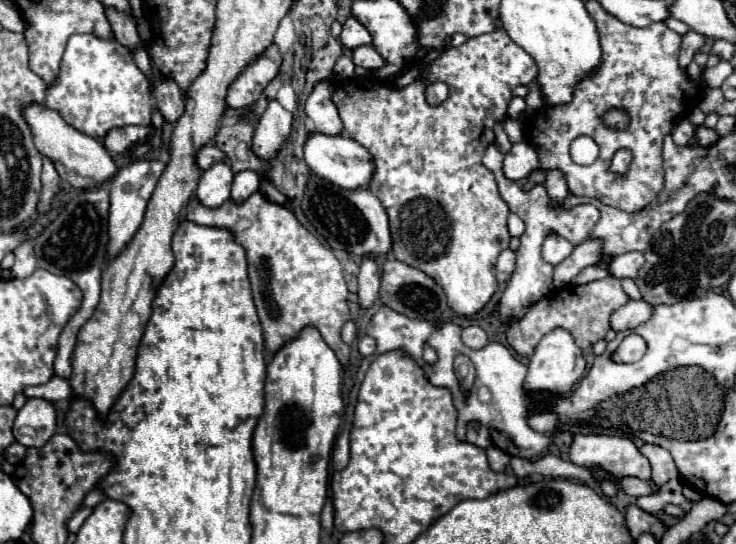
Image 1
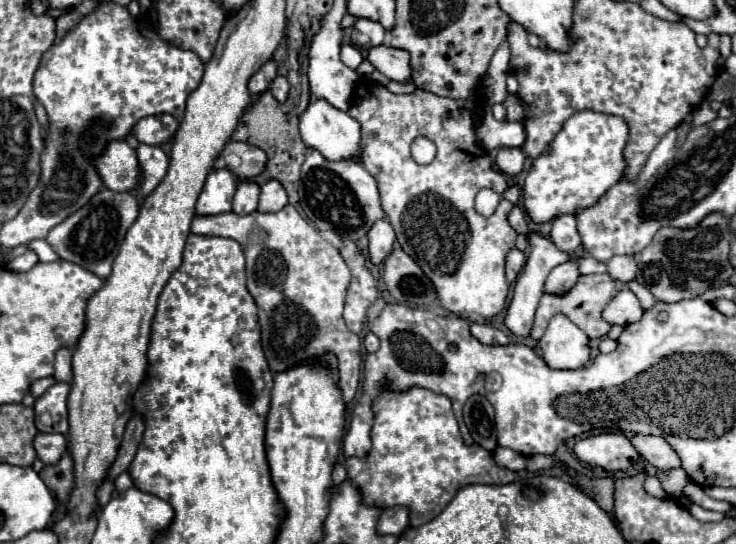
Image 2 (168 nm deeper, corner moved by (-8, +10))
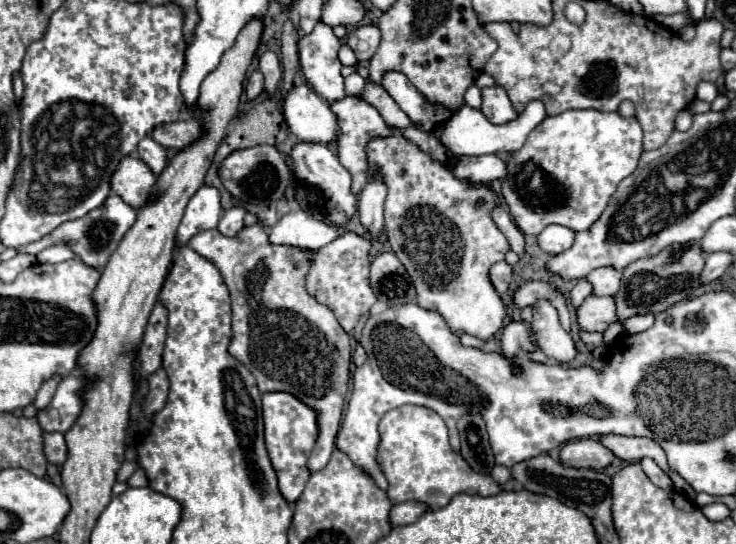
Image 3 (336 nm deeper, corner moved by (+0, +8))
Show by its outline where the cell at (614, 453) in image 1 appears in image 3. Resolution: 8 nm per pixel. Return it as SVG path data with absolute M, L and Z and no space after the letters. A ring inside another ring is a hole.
M572 440L566 442L560 450L560 460L572 468L590 468L590 470L604 470L616 456L608 450L600 440Z

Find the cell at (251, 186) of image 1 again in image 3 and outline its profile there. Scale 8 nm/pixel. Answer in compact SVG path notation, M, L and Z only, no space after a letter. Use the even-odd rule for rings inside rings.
M240 204L224 210L224 214L220 218L220 224L218 224L218 230L226 236L234 236L244 226L244 214L246 214L246 210Z

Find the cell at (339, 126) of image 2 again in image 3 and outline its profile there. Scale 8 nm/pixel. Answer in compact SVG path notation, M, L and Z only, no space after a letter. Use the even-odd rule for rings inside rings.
M308 84L294 86L282 100L282 112L290 132L300 142L330 144L338 140L338 118L330 104L320 98Z

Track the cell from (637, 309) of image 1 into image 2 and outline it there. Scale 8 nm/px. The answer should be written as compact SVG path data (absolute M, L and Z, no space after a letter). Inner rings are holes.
M622 288L622 292L618 292L614 300L610 300L610 304L606 304L606 308L602 310L602 318L608 324L618 324L618 326L638 322L642 314L644 312L640 308L638 298L628 288Z

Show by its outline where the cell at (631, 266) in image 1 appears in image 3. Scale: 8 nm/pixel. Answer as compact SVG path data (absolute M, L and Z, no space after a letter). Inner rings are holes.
M604 266L604 268L596 268L594 272L588 274L588 280L594 286L594 294L610 294L614 296L620 288L620 280L622 280L622 272L612 268L612 266Z

